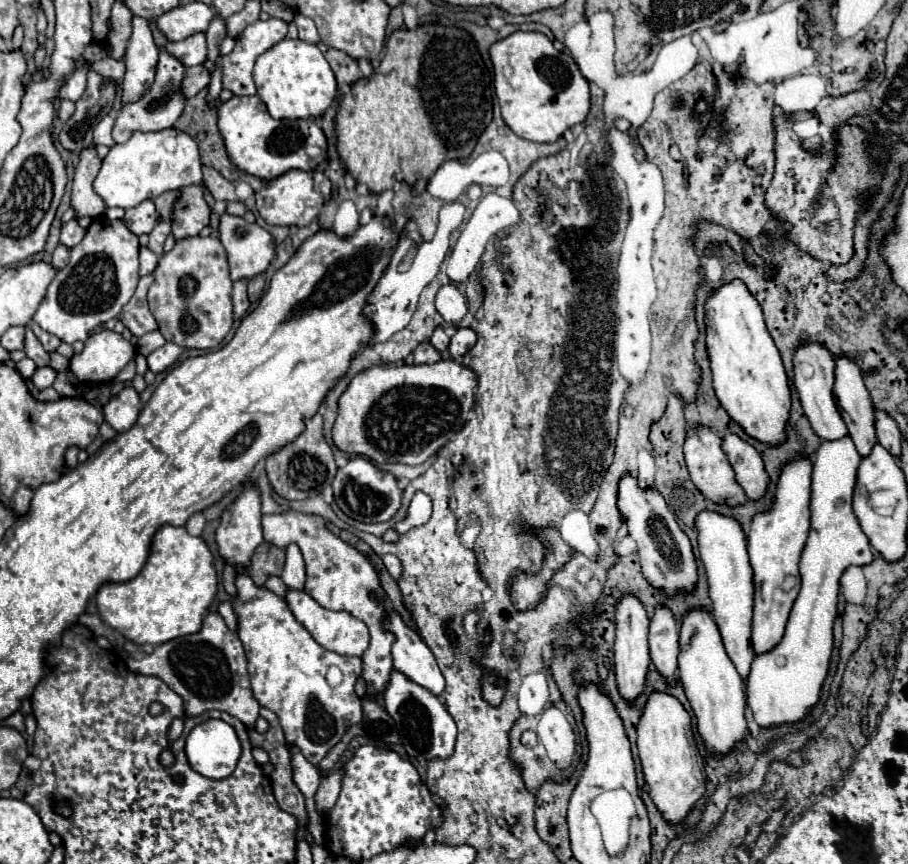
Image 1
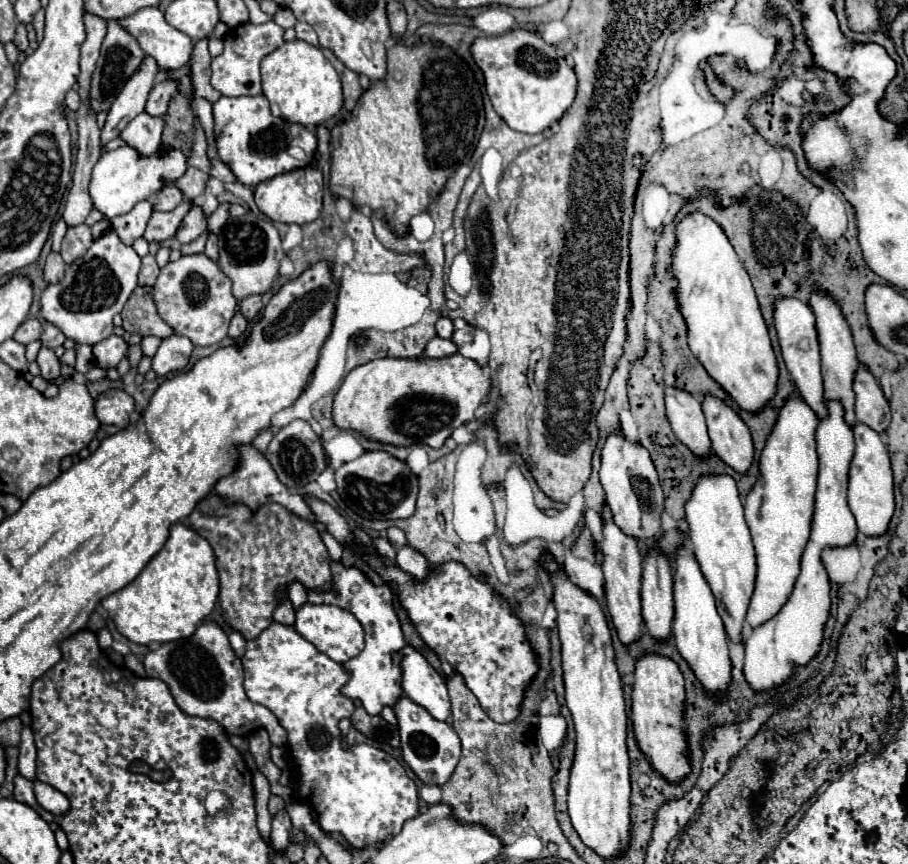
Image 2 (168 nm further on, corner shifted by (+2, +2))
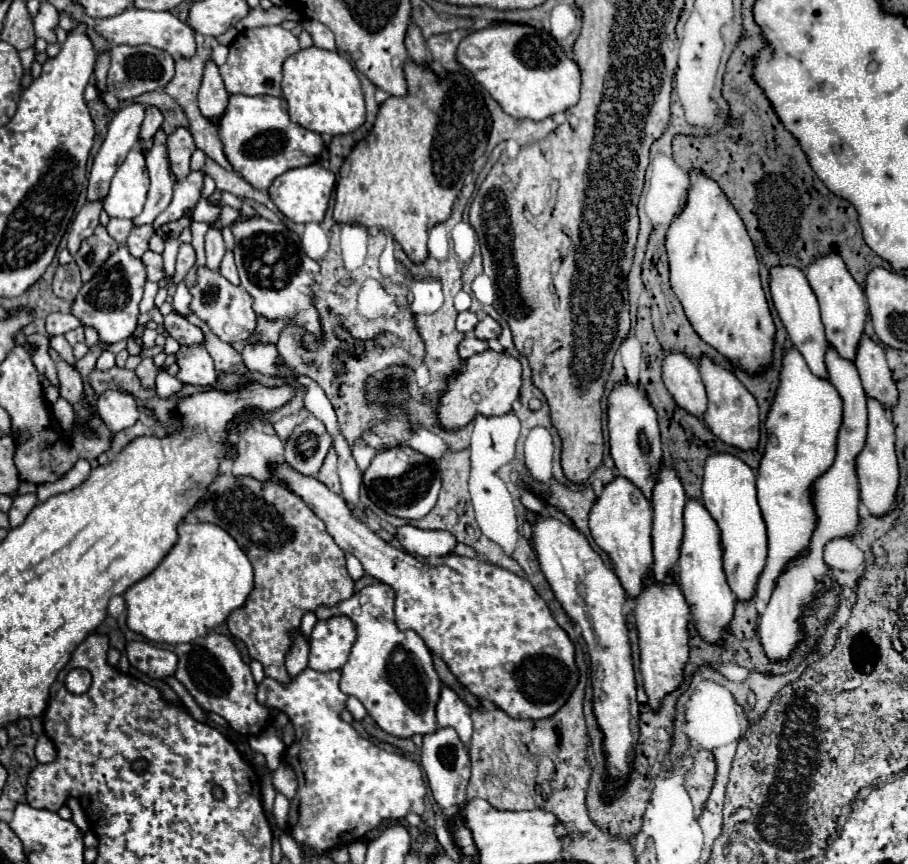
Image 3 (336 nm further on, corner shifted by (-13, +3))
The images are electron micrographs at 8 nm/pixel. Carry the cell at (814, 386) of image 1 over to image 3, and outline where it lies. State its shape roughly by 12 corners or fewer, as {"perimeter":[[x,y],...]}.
{"perimeter":[[798,268],[770,272],[772,302],[812,374],[826,380],[828,340]]}

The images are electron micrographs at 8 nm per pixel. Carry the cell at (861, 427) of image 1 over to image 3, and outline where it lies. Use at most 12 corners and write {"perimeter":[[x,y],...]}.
{"perimeter":[[822,256],[806,278],[826,338],[852,360],[864,334],[866,296],[840,256]]}

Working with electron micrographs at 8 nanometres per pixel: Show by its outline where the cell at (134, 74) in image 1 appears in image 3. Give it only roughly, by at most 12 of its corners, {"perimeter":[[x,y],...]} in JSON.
{"perimeter":[[146,104],[120,108],[98,150],[88,200],[108,194],[124,156],[136,146]]}

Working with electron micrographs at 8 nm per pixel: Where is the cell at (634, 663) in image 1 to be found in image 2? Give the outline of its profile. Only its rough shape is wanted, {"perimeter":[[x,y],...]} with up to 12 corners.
{"perimeter":[[603,521],[605,599],[623,643],[641,635],[639,541]]}

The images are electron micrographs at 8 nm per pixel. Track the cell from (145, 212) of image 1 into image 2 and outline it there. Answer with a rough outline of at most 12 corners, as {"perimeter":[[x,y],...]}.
{"perimeter":[[149,201],[111,219],[125,245],[143,235],[151,213]]}

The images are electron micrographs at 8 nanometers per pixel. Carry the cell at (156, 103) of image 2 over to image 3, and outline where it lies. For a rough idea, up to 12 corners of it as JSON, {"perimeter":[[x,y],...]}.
{"perimeter":[[148,106],[140,140],[150,140],[162,126],[160,108]]}

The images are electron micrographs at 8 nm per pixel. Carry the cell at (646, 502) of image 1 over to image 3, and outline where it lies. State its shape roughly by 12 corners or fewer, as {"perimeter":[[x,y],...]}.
{"perimeter":[[628,382],[608,396],[618,476],[652,500],[664,452],[656,412]]}

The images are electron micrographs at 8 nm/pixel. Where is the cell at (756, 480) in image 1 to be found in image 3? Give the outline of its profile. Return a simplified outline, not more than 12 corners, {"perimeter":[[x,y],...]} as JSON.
{"perimeter":[[702,356],[704,422],[734,448],[756,450],[754,396],[732,372]]}

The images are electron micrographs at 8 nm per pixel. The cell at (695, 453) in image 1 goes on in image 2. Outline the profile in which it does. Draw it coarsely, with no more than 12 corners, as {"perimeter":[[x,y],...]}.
{"perimeter":[[665,385],[667,419],[699,457],[711,455],[701,401]]}

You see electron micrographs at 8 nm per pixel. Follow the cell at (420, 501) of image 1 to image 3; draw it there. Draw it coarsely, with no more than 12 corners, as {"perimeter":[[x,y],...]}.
{"perimeter":[[410,524],[396,534],[404,550],[418,556],[446,556],[452,534],[426,534]]}

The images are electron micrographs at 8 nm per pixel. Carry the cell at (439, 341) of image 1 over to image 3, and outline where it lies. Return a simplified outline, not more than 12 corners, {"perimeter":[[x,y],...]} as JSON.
{"perimeter":[[460,312],[456,330],[462,334],[478,324],[474,312]]}

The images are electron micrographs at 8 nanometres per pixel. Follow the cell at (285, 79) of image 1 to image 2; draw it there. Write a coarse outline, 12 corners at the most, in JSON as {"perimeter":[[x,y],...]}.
{"perimeter":[[289,41],[261,61],[271,113],[321,125],[343,107],[319,47]]}

